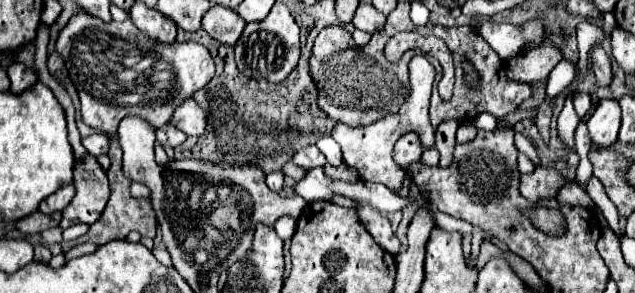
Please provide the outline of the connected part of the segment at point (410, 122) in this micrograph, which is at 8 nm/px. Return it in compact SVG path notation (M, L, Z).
M418 54L410 60L408 72L410 72L410 96L404 100L404 104L400 106L398 112L386 114L384 118L376 120L374 124L358 126L358 128L350 128L346 124L336 124L332 134L330 134L342 148L344 164L350 164L352 168L356 168L360 174L360 180L380 182L380 184L388 186L390 190L400 188L402 180L406 176L404 168L400 168L392 160L392 148L394 148L396 140L408 132L414 132L420 136L423 151L433 147L435 142L436 128L430 124L430 116L428 116L430 90L432 90L432 82L434 82L434 66L422 54Z

